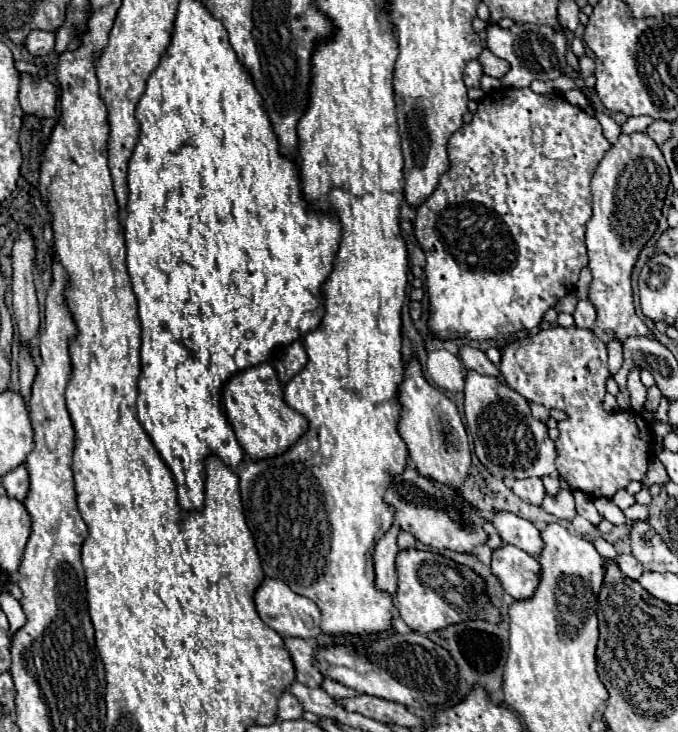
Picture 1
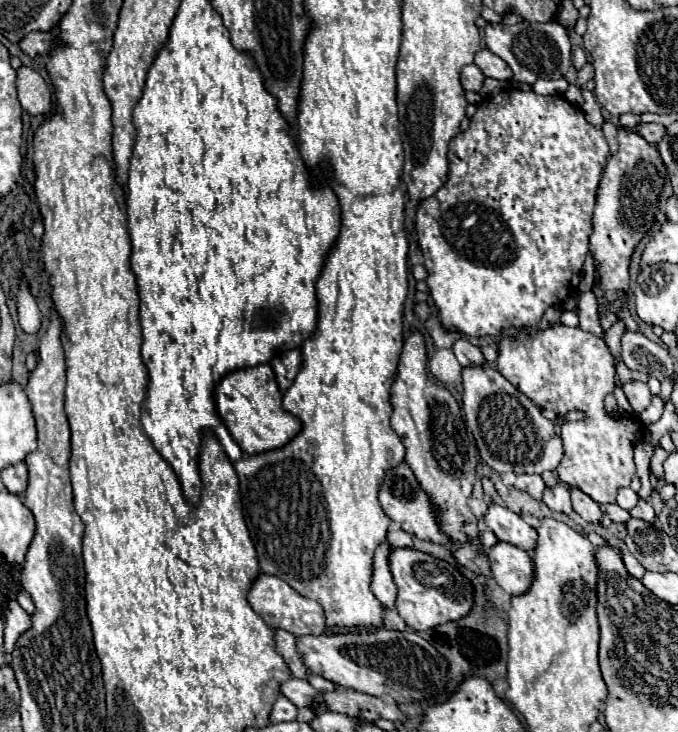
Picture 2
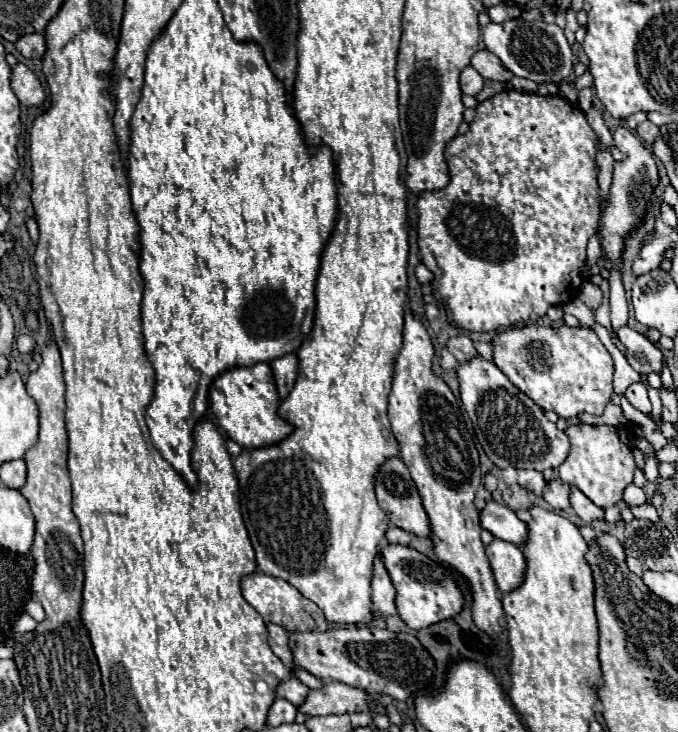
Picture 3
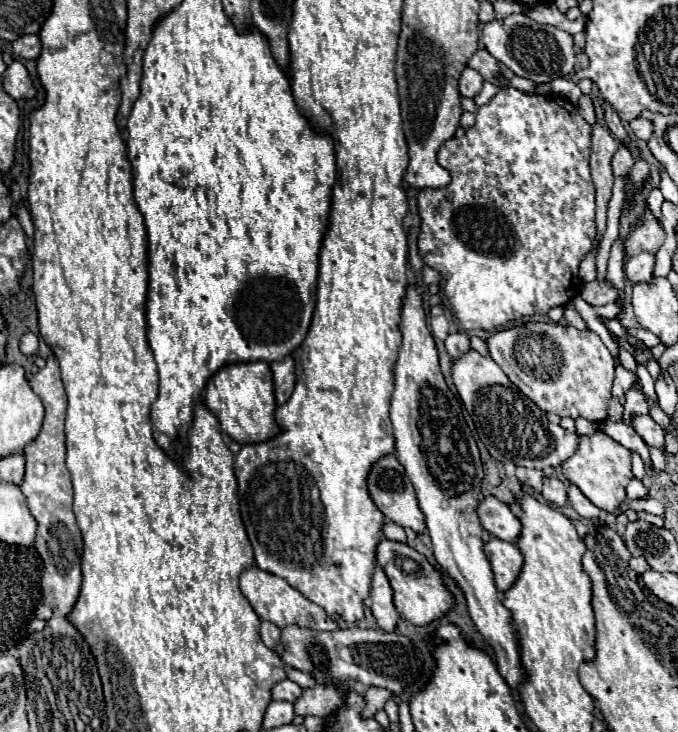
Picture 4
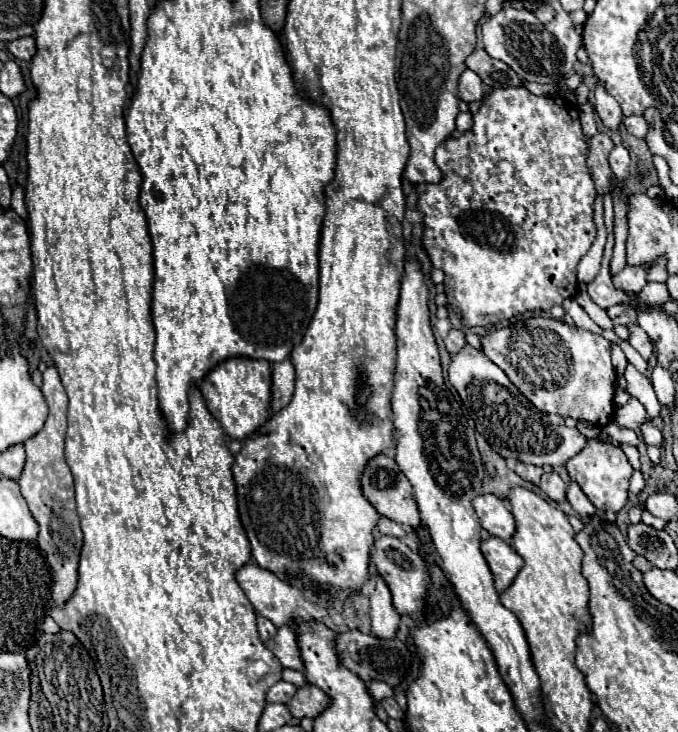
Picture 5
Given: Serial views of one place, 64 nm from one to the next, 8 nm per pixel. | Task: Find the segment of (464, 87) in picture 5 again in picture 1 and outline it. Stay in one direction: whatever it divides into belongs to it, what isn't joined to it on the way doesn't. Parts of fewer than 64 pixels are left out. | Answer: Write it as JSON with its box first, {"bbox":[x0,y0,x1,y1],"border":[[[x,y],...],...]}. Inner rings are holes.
{"bbox":[464,60,482,88],"border":[[[472,60],[464,68],[464,84],[466,88],[480,88],[480,78],[482,78],[482,66],[478,60]]]}

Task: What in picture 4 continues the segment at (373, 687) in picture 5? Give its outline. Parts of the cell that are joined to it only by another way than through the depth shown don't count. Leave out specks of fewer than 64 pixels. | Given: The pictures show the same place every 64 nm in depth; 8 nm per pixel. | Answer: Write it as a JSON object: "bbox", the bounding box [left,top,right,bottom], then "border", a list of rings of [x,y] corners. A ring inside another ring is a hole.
{"bbox":[364,688,392,716],"border":[[[368,688],[368,692],[364,694],[366,696],[366,708],[364,708],[364,716],[374,716],[380,708],[384,708],[384,702],[388,698],[392,698],[392,694],[386,690],[386,688]]]}

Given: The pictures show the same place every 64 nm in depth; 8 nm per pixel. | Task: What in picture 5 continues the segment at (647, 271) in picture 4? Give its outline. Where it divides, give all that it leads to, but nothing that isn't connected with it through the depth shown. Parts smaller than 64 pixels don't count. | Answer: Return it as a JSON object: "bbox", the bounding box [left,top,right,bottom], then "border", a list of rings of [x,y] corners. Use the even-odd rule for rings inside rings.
{"bbox":[612,268,646,294],"border":[[[624,268],[622,272],[612,276],[612,284],[626,292],[626,294],[638,294],[646,286],[646,270],[644,268]]]}

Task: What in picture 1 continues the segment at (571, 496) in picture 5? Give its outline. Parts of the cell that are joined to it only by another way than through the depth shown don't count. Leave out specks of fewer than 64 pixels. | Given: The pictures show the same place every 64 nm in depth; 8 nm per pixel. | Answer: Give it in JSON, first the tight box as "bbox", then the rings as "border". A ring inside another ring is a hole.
{"bbox":[572,490,602,526],"border":[[[574,490],[572,494],[574,494],[574,500],[576,500],[576,512],[578,512],[580,516],[584,516],[588,522],[592,522],[594,526],[598,526],[600,520],[602,520],[602,516],[598,514],[592,498],[590,498],[588,494],[580,492],[580,490]]]}

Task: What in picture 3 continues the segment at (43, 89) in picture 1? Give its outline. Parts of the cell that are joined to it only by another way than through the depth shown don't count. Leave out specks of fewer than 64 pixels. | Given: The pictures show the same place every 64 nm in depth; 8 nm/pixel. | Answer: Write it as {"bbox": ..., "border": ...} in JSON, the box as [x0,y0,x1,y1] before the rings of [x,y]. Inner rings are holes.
{"bbox":[10,64,44,106],"border":[[[16,64],[12,68],[10,86],[12,86],[12,92],[18,96],[18,100],[26,106],[40,106],[44,102],[42,84],[24,64]]]}

